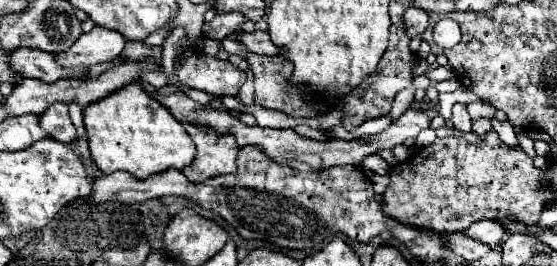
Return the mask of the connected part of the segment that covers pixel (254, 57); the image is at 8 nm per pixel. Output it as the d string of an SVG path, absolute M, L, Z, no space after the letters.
M237 34L227 36L227 38L223 40L223 46L225 46L225 50L227 50L229 54L243 56L243 58L249 62L249 66L251 66L251 70L253 70L253 80L255 80L255 104L259 104L259 106L263 106L263 108L271 108L271 110L281 110L281 112L285 112L287 116L295 116L295 118L299 118L299 116L301 116L301 118L315 116L313 106L309 106L309 104L303 100L299 88L291 88L291 90L287 92L289 76L291 76L291 64L289 64L289 60L285 60L281 54L279 54L279 56L259 56L259 54L249 52L249 50L245 50L245 46L237 44Z

